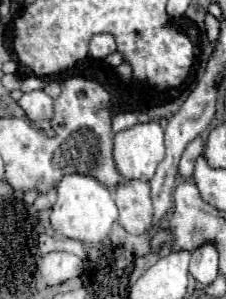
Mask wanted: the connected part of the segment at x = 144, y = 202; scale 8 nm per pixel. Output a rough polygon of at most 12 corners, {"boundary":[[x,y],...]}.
{"boundary":[[143,181],[115,189],[119,225],[131,235],[153,227],[151,189]]}

